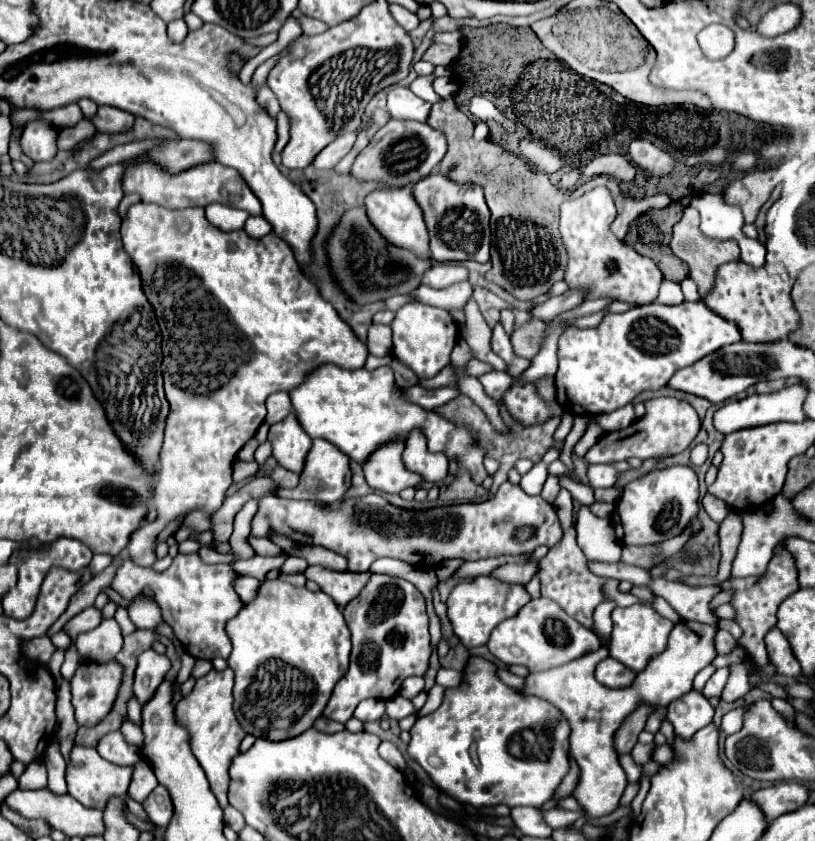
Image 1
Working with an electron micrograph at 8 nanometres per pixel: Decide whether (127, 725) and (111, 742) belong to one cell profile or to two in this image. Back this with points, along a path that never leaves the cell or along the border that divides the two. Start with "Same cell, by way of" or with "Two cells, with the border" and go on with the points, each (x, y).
Two cells, with the border (120, 730), (120, 733), (122, 733), (124, 739), (126, 739), (128, 743), (131, 743), (132, 745), (141, 748)

